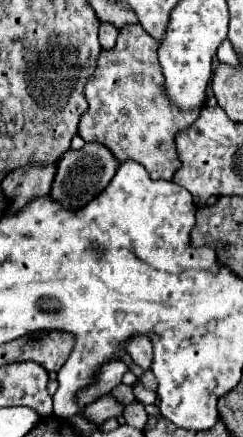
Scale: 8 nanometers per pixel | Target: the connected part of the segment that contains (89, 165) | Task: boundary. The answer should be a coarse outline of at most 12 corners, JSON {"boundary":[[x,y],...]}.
{"boundary":[[100,143],[58,161],[50,195],[76,211],[106,189],[120,161]]}

